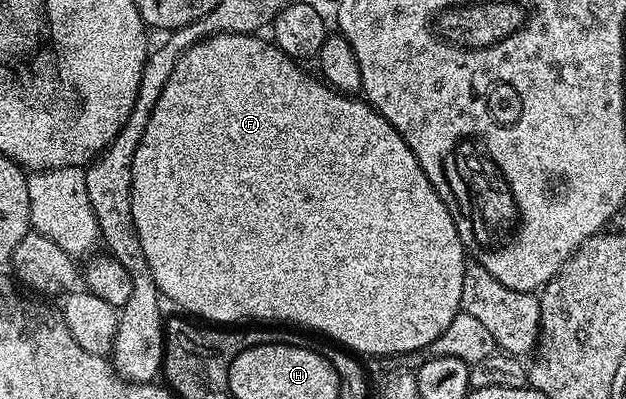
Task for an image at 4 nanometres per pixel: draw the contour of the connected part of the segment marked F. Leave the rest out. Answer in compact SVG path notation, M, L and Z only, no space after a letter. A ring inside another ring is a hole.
M219 33L216 37L206 37L199 41L189 51L177 59L177 67L173 67L173 75L169 75L169 83L165 83L165 91L157 99L153 107L153 115L149 115L149 123L145 127L145 135L141 135L141 143L137 143L137 155L133 155L133 183L131 184L131 202L133 203L133 223L137 227L137 235L141 239L141 251L145 251L145 259L149 263L151 279L158 287L160 294L171 301L176 301L183 309L188 309L188 314L202 319L207 323L225 323L221 321L235 321L231 323L243 323L239 321L288 321L291 325L304 325L307 329L316 329L324 333L327 339L338 343L342 348L356 354L372 353L375 357L387 357L390 353L411 353L414 349L425 350L431 347L435 340L442 334L453 317L460 313L463 300L461 299L461 287L465 283L465 271L469 264L465 256L465 250L461 239L457 235L457 227L453 223L453 215L445 207L441 195L429 183L421 163L409 151L405 139L395 130L390 123L379 114L366 100L355 95L339 93L330 85L324 83L318 76L310 77L304 66L294 57L279 50L279 46L270 40L262 41L262 36L250 33Z

